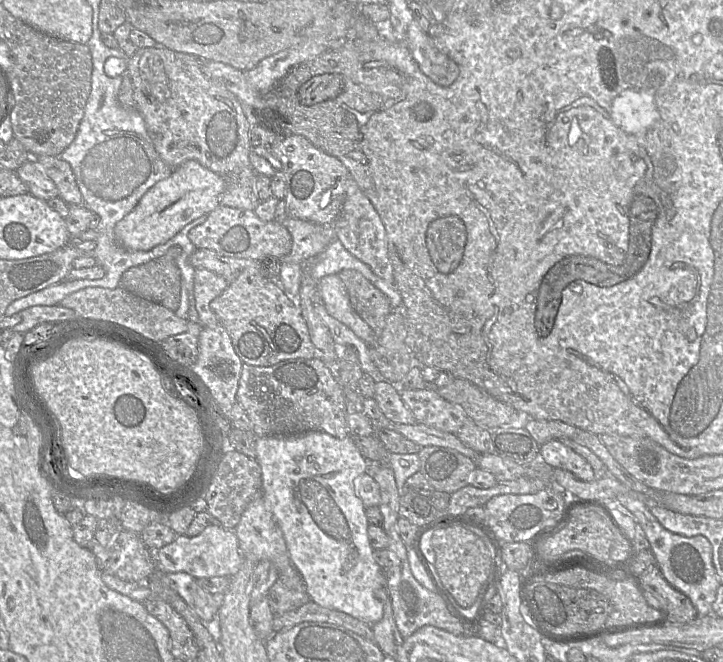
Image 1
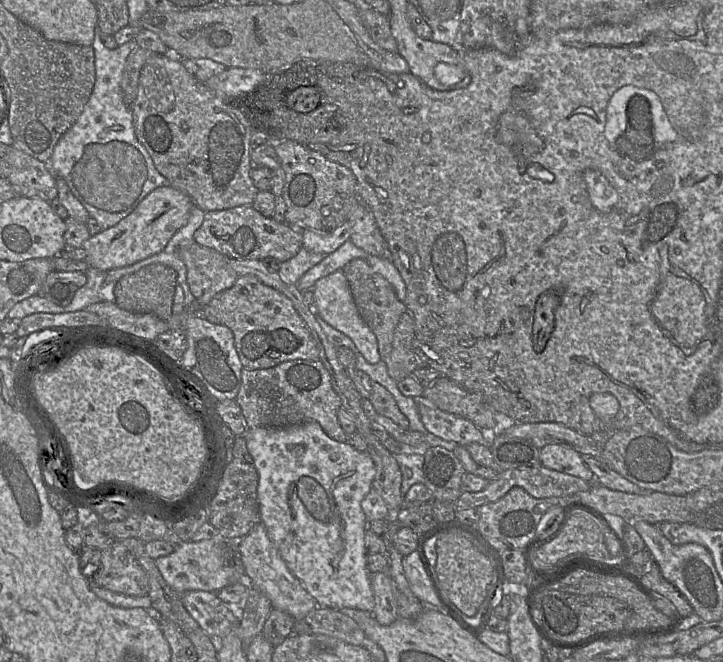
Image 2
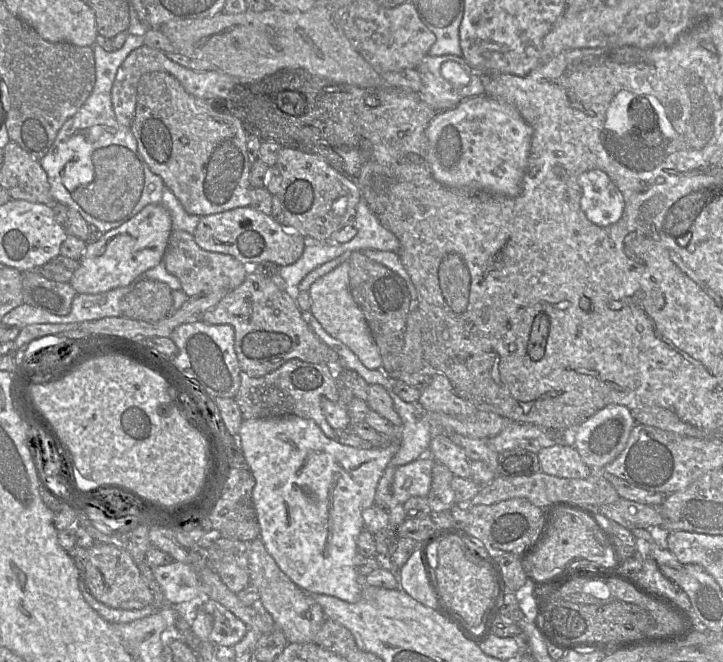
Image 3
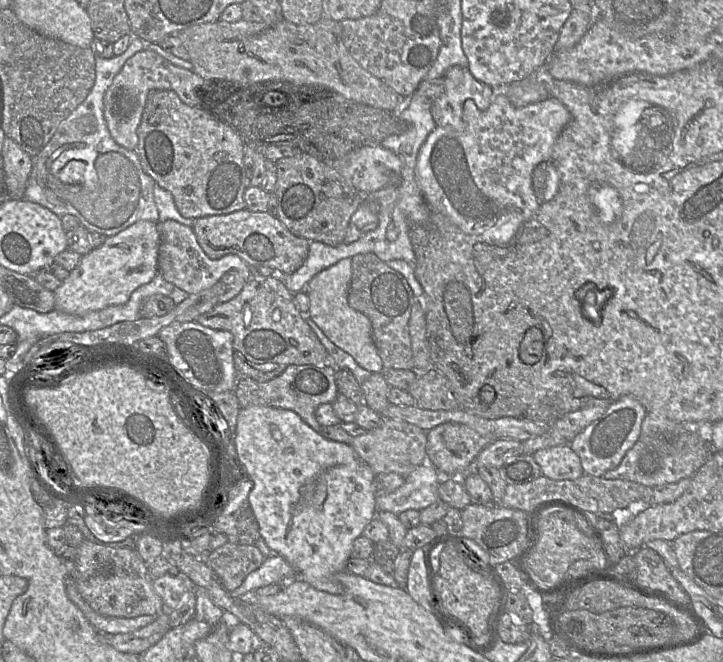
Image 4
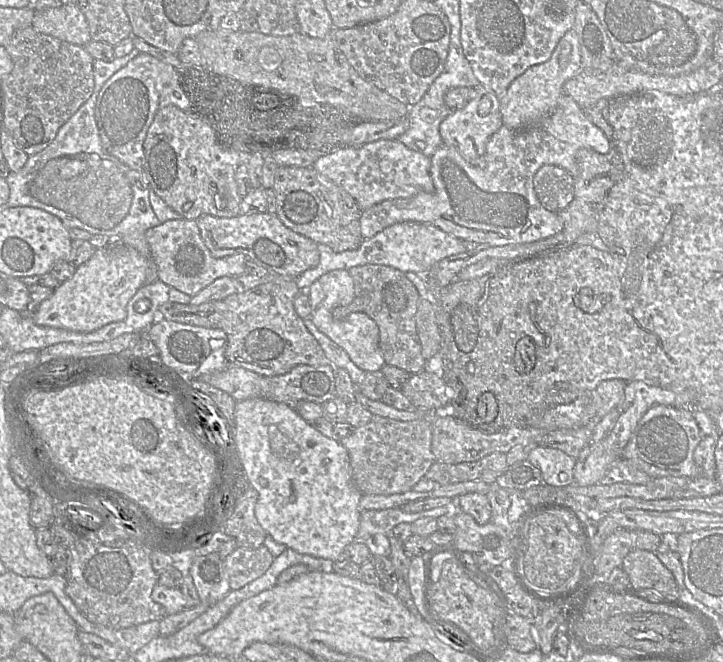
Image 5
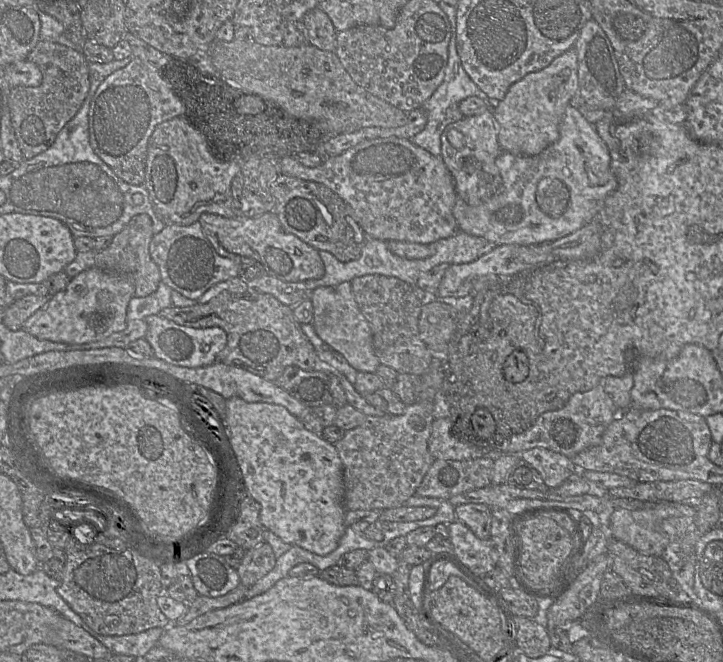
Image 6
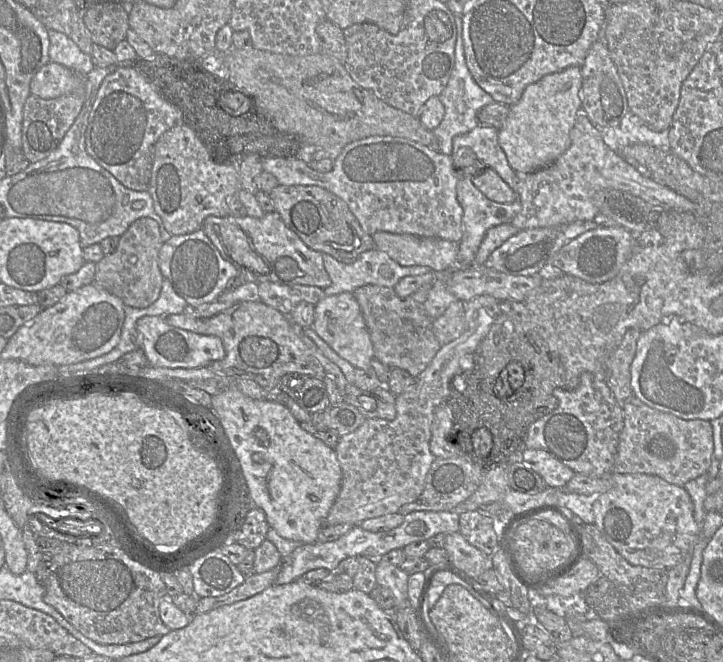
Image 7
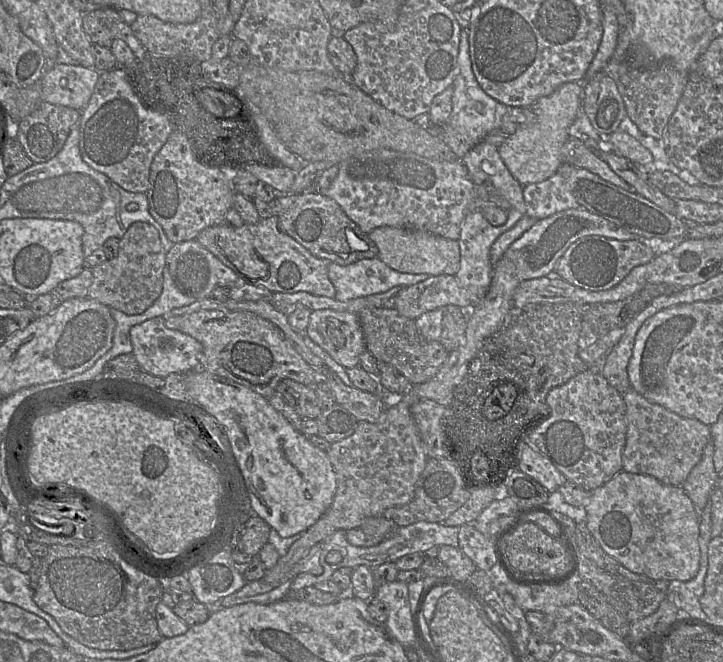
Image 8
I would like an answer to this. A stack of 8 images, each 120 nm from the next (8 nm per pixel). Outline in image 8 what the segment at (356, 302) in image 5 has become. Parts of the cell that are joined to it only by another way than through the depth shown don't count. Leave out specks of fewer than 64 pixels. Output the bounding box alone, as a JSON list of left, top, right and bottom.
[358,309,449,386]

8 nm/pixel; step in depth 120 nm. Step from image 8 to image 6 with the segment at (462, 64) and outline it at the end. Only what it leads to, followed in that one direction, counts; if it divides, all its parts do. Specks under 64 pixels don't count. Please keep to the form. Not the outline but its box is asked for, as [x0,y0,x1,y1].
[410,1,485,156]

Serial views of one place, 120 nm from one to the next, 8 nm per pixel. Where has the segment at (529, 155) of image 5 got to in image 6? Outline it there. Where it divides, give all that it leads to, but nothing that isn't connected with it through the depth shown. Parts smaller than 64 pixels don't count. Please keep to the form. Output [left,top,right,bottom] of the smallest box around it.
[453,104,618,246]

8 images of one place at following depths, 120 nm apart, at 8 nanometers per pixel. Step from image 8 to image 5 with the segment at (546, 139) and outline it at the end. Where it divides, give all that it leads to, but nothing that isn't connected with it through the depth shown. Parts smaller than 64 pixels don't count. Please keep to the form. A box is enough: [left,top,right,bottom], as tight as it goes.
[499,28,580,130]

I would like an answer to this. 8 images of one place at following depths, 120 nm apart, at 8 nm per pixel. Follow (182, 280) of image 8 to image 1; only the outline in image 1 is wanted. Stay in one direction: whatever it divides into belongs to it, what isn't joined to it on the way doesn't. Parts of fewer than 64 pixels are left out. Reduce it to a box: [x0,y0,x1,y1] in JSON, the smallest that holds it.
[194,268,228,326]

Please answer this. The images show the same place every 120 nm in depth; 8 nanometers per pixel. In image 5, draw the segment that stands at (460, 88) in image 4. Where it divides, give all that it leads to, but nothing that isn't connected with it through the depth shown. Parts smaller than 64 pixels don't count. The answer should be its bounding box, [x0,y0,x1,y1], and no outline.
[439,83,503,165]

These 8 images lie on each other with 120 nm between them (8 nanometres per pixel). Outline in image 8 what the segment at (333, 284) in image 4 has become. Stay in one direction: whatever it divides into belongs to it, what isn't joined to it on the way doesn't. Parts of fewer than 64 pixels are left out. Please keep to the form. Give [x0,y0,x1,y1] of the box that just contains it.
[303,310,366,369]

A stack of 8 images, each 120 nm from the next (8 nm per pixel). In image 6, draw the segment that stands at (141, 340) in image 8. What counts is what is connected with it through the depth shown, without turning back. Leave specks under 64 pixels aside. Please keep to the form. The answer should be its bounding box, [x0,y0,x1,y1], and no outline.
[145,315,227,368]

